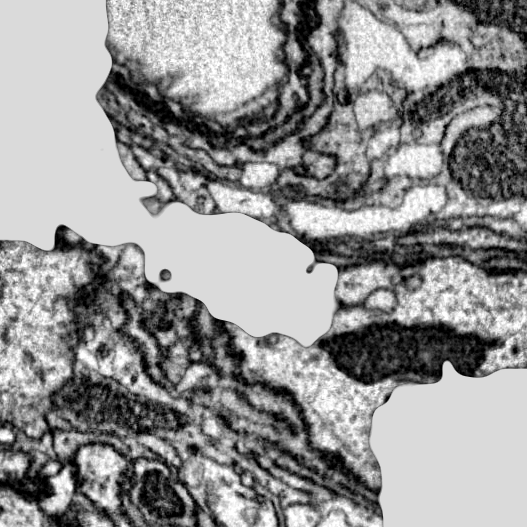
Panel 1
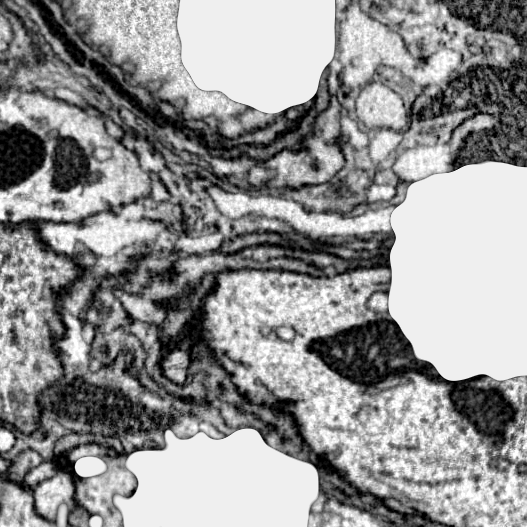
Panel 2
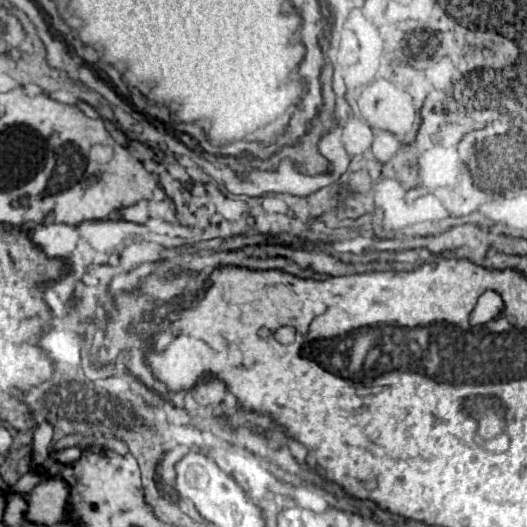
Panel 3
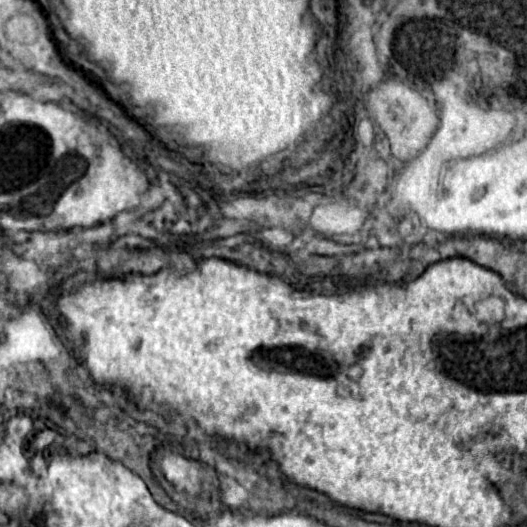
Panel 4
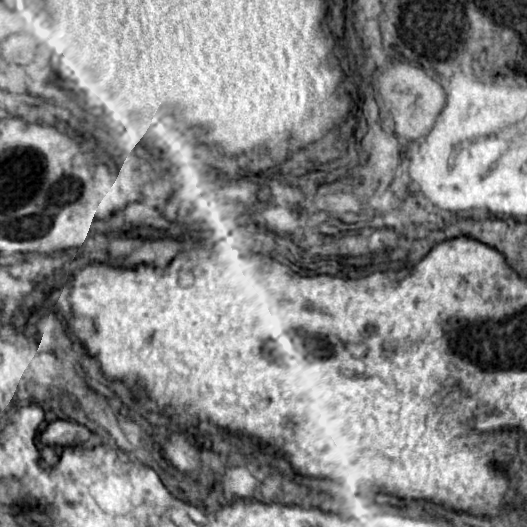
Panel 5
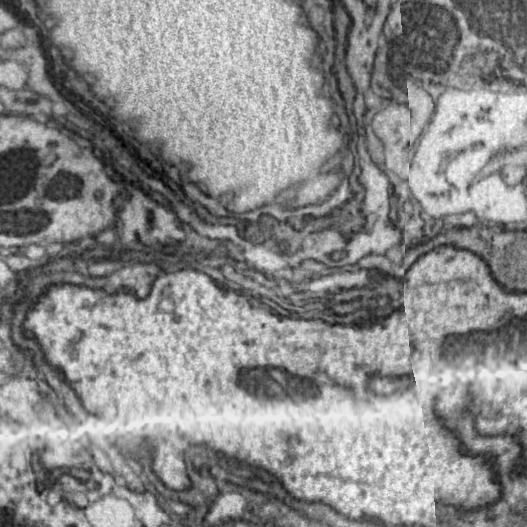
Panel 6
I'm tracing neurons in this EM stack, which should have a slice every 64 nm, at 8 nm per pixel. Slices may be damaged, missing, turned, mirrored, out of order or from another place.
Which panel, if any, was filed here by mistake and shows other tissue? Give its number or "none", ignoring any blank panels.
none

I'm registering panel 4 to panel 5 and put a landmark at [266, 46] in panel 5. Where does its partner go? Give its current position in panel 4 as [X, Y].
[261, 67]

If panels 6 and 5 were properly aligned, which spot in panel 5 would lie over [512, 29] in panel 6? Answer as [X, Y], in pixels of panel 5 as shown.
[526, 22]

